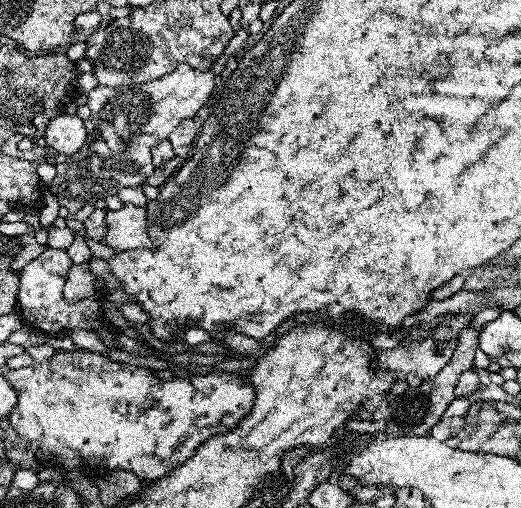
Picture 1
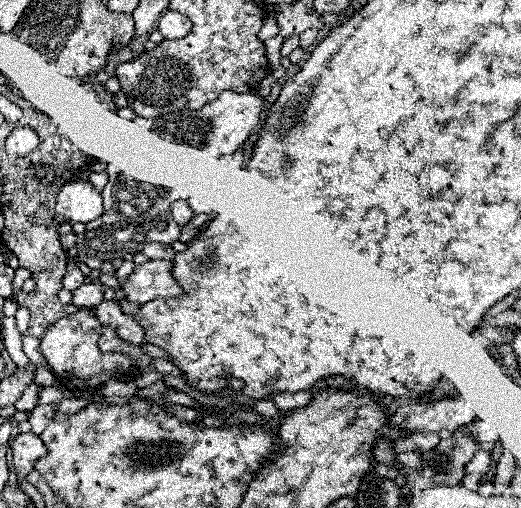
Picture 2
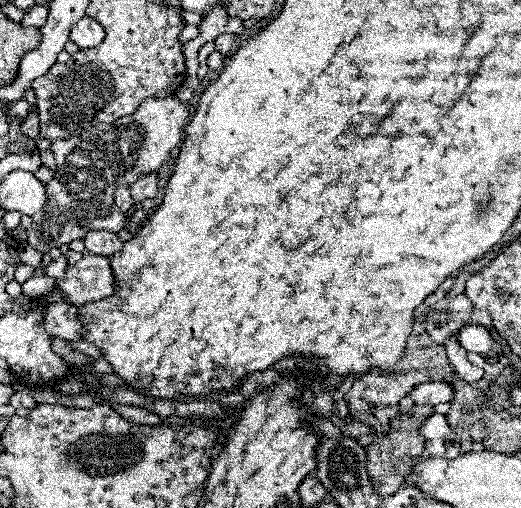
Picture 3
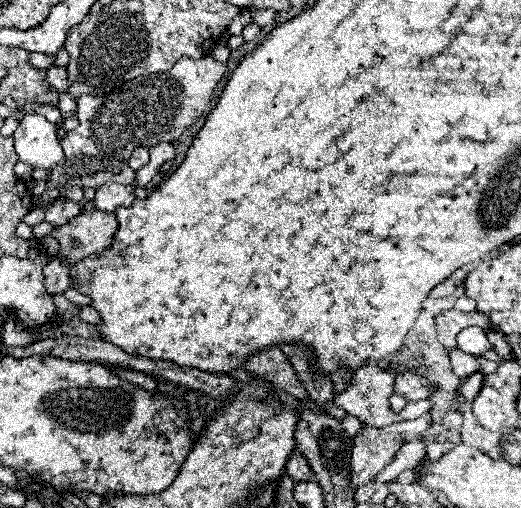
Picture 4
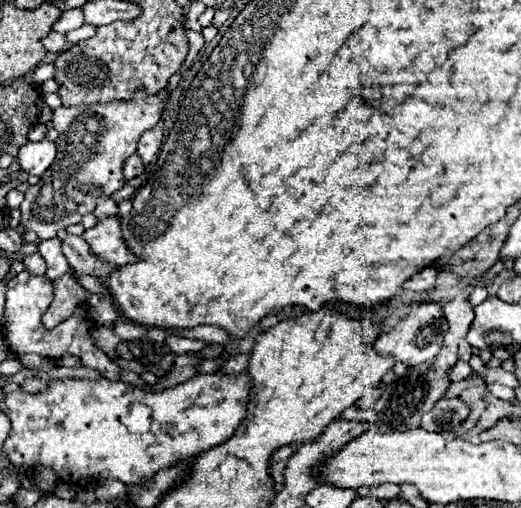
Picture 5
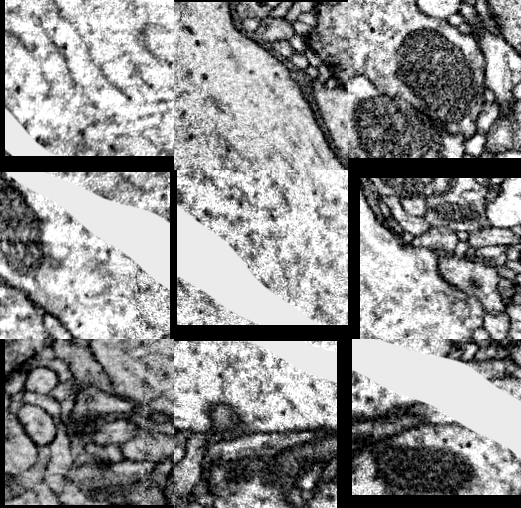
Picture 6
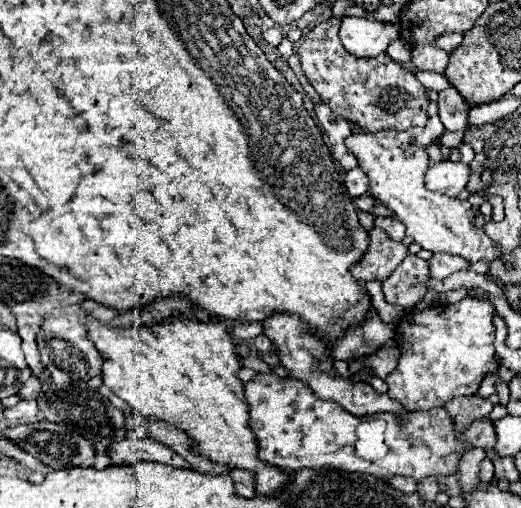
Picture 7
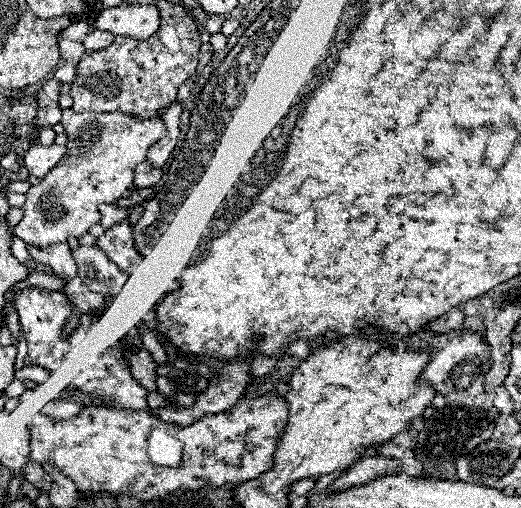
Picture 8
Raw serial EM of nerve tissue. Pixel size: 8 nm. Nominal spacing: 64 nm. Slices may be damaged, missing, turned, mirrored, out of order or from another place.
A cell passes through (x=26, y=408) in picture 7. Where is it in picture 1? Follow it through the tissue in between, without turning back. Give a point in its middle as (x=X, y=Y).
(x=466, y=383)

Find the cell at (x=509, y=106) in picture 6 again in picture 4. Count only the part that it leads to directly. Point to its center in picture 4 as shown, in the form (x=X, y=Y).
(x=49, y=39)

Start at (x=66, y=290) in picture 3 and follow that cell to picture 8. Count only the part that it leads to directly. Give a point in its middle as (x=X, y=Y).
(x=118, y=245)

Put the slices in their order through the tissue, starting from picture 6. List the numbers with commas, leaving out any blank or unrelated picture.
6, 4, 3, 2, 1, 5, 8, 7

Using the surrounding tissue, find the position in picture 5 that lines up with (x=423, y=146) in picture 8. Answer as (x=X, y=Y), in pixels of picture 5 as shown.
(x=376, y=103)

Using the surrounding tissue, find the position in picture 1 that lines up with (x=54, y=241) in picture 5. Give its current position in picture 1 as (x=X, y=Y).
(x=80, y=220)

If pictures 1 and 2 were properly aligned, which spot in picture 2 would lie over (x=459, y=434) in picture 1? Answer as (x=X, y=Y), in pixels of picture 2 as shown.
(x=492, y=480)

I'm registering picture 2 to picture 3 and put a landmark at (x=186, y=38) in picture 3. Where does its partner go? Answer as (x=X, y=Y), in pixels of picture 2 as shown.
(x=273, y=34)

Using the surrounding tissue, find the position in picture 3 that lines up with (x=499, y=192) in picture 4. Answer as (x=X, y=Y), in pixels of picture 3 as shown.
(x=483, y=193)

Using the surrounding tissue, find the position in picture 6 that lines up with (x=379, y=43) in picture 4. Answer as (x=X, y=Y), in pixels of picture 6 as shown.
(x=177, y=55)

